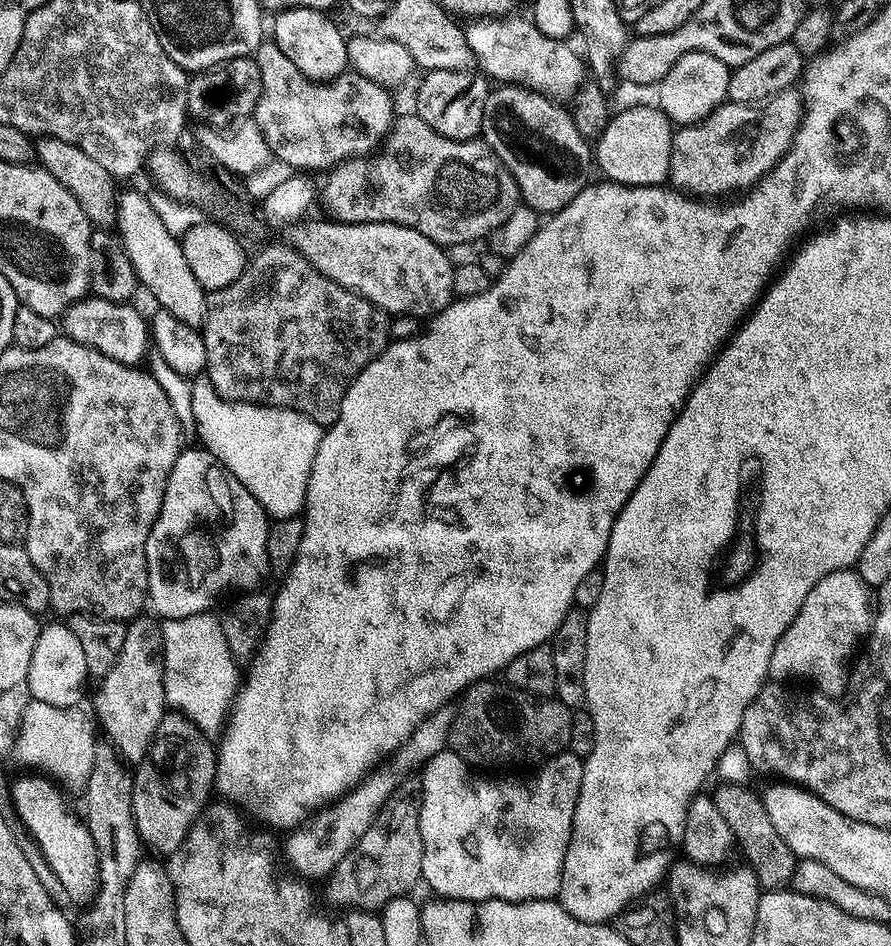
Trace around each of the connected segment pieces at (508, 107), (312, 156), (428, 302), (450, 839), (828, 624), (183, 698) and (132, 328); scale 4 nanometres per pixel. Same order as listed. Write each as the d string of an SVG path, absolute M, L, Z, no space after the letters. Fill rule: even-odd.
M506 84L491 89L486 98L486 106L482 114L480 131L482 139L492 153L503 162L504 168L514 178L520 191L520 198L537 214L555 214L570 203L578 193L588 187L588 167L594 164L594 152L589 141L578 132L572 121L571 111L567 107L559 108L557 101L544 96L533 88L518 84Z
M274 42L259 44L254 58L258 62L258 74L262 74L262 90L254 113L254 122L258 130L262 130L262 138L266 138L275 159L288 163L294 170L303 170L308 174L320 171L323 173L343 164L349 158L367 157L376 152L374 150L379 144L381 147L385 143L394 125L389 89L353 70L346 70L327 82L311 80L309 76L302 74L302 70L298 70L298 66L294 66L294 62L290 62L290 58L286 58L286 54L282 54L282 50L278 50ZM324 108L336 108L336 120L320 120Z
M328 220L301 223L295 229L294 239L299 252L326 278L366 297L393 317L431 318L452 303L456 296L454 260L444 253L447 251L441 245L430 242L426 234L418 234L418 230L401 224Z
M445 750L434 754L428 763L423 765L424 772L424 801L419 801L420 829L422 830L422 870L420 875L423 883L433 888L437 897L445 900L550 900L560 895L562 882L562 866L566 858L566 850L572 833L574 810L578 802L578 794L582 790L582 774L584 773L584 760L570 751L562 751L552 756L547 762L535 769L533 776L525 780L487 780L487 775L481 774L473 765L467 764L457 752Z
M843 568L826 574L826 578L822 578L822 582L818 582L818 586L814 586L814 590L810 590L810 594L806 594L806 602L802 602L802 610L798 610L794 622L790 622L790 626L786 626L786 634L782 634L782 638L778 638L778 642L774 646L774 654L770 654L768 680L772 682L809 680L812 683L809 685L815 691L823 692L824 695L833 698L843 696L848 686L850 661L853 659L858 645L867 637L868 630L872 627L873 615L874 604L870 599L870 588L864 583L859 572Z
M211 611L161 623L164 647L164 698L177 713L197 724L206 734L225 727L241 683L236 673L237 657L233 656L222 634L219 619Z
M95 294L89 295L79 303L73 304L64 313L62 317L63 335L82 346L106 354L106 358L114 358L114 362L139 365L140 359L144 355L147 357L150 352L150 324L146 316L132 307L136 306L131 303L119 304L103 300L101 296Z

